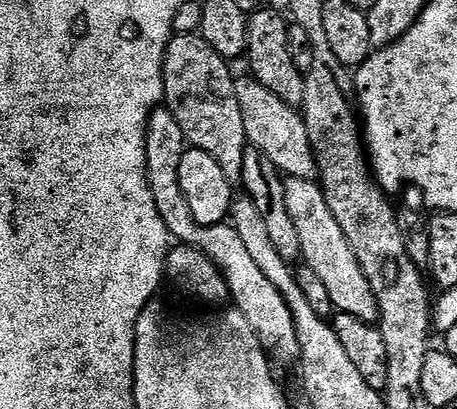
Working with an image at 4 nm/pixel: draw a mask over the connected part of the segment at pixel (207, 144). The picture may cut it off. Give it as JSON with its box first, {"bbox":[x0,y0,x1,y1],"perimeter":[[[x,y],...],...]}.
{"bbox":[163,34,247,184],"perimeter":[[[174,34],[165,50],[163,61],[163,85],[165,86],[164,106],[179,121],[185,134],[185,142],[190,148],[207,153],[219,161],[219,169],[229,178],[230,183],[240,184],[243,173],[243,153],[247,146],[245,130],[243,129],[243,113],[239,113],[239,97],[235,75],[229,72],[230,64],[200,34],[181,35]]]}

